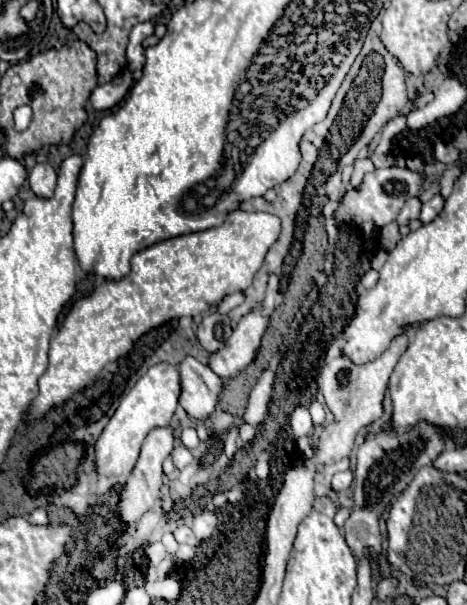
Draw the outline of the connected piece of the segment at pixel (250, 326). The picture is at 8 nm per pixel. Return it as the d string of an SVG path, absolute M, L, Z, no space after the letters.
M260 306L252 308L240 318L236 330L228 338L226 352L220 350L216 354L210 354L208 366L220 378L232 378L242 372L250 362L254 362L256 350L260 348L260 340L268 330L268 322L270 318L262 314Z

